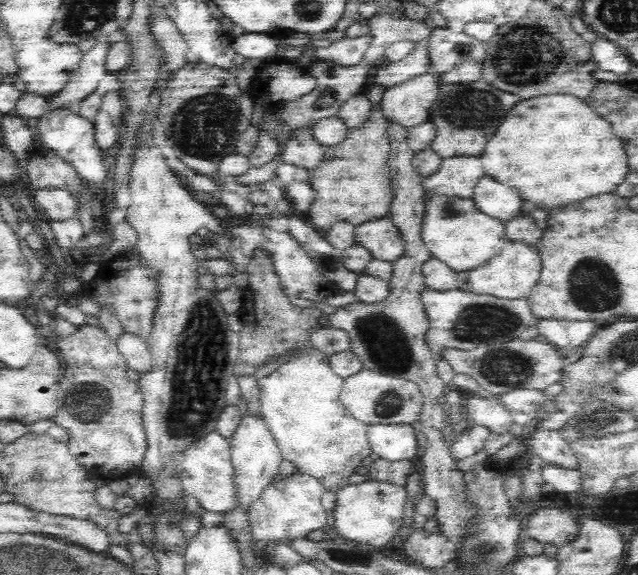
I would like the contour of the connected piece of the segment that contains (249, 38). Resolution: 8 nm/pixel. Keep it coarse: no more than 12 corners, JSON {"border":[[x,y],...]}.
{"border":[[260,33],[236,37],[230,46],[242,57],[276,60],[275,37]]}

